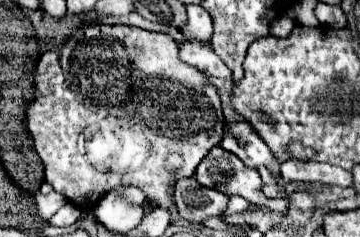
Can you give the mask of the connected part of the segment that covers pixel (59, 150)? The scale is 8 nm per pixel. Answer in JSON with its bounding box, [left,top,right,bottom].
[26,25,224,217]

